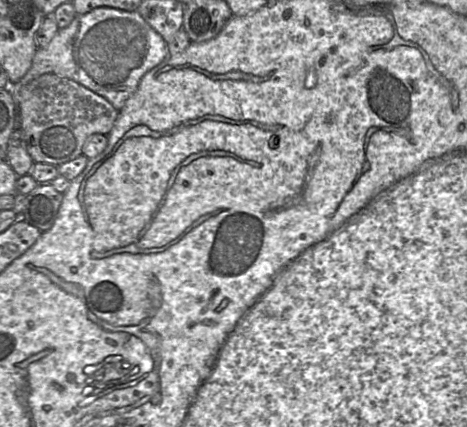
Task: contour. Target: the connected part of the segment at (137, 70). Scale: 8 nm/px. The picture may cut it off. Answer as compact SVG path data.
M97 7L85 14L77 14L70 25L59 29L46 47L37 49L31 68L8 91L15 102L14 130L21 129L20 90L44 74L74 80L106 98L118 111L121 110L136 91L142 77L165 60L166 44L137 10Z

